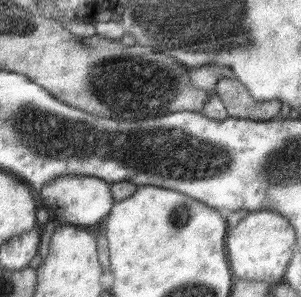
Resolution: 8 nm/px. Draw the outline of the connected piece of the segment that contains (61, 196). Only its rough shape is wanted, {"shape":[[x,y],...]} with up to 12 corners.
{"shape":[[72,175],[40,195],[54,219],[102,228],[113,184]]}

